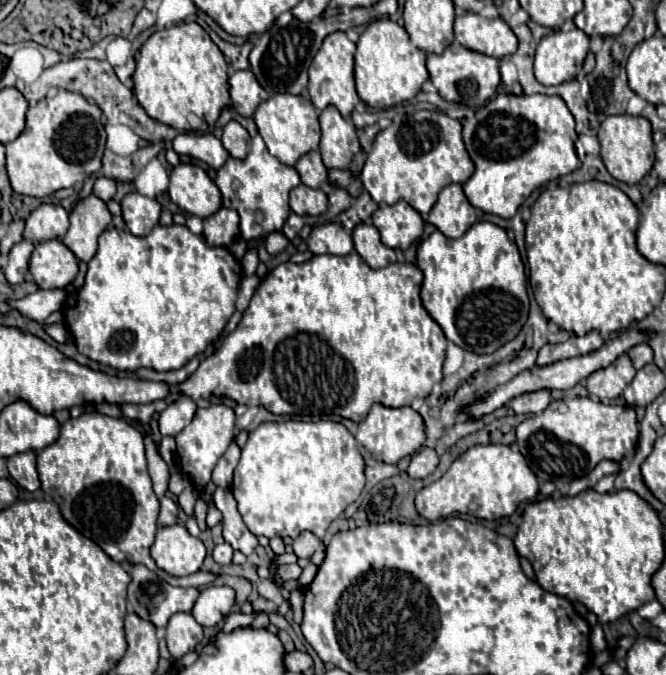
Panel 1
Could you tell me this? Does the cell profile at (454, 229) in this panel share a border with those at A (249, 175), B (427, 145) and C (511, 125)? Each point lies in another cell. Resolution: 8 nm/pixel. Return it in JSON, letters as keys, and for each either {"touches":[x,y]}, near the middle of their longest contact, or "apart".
{"A":"apart","B":{"touches":[444,187]},"C":{"touches":[468,200]}}

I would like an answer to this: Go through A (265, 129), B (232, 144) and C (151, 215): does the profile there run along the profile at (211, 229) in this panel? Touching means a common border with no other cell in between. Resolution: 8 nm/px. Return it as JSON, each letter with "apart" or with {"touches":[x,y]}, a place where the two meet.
{"A":"apart","B":"apart","C":"apart"}

